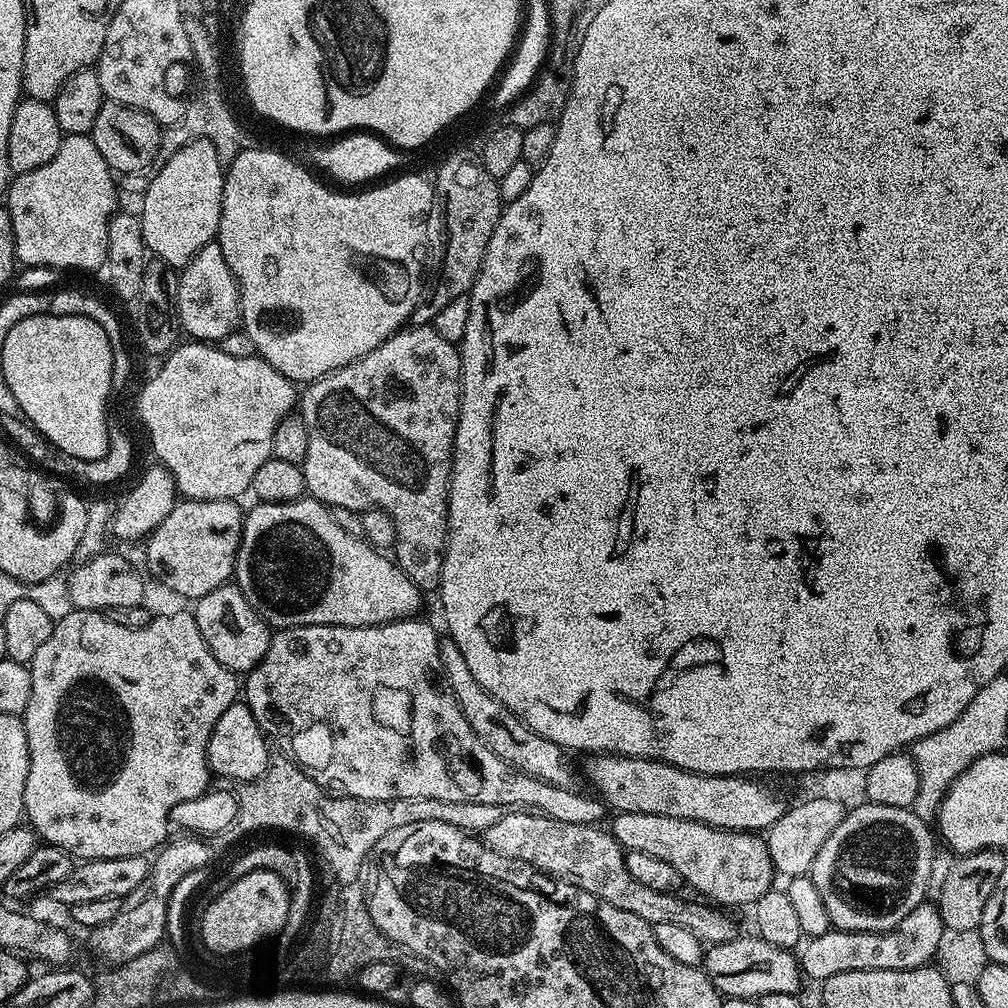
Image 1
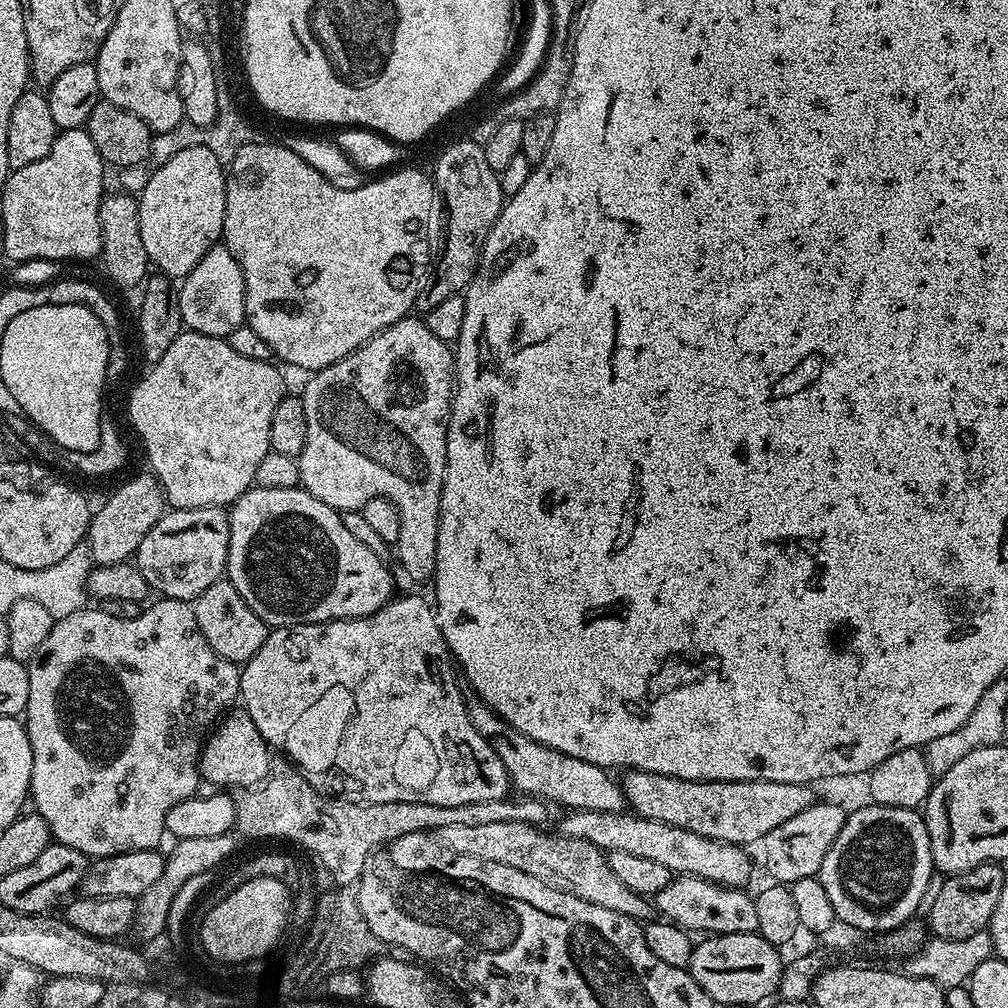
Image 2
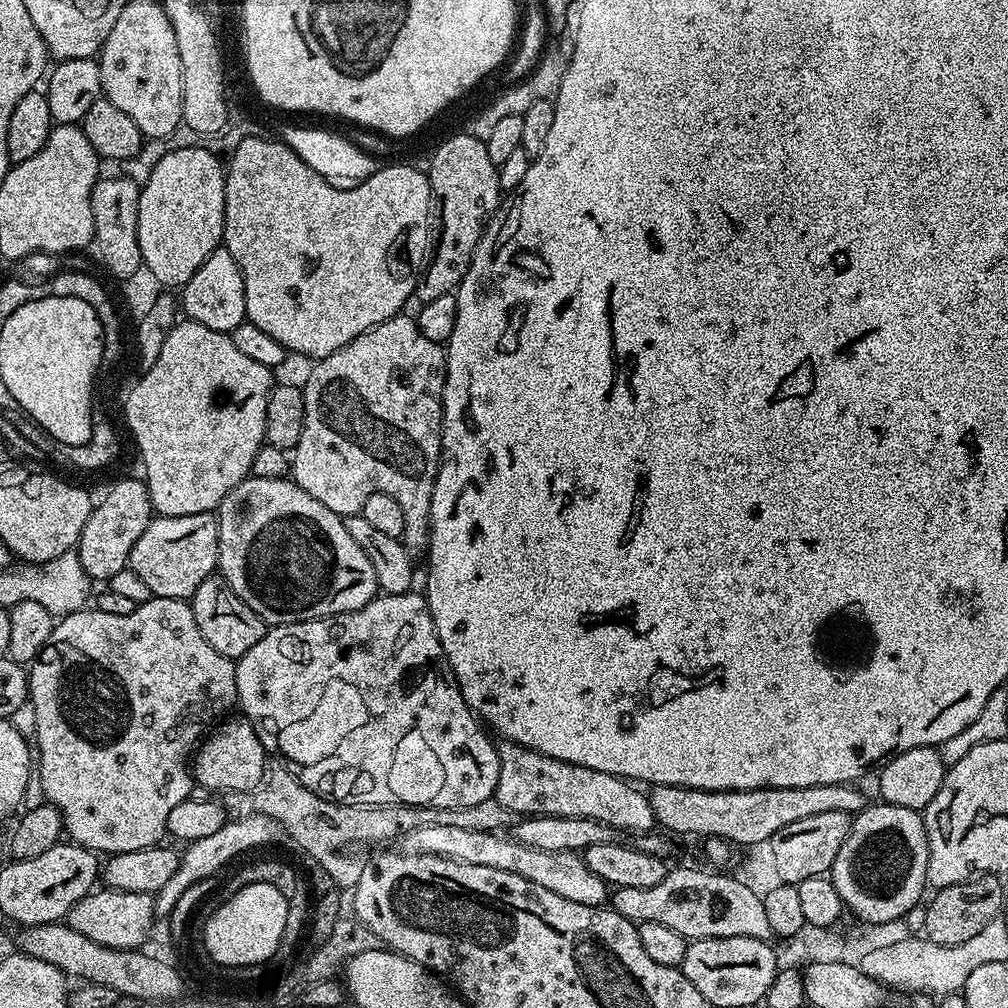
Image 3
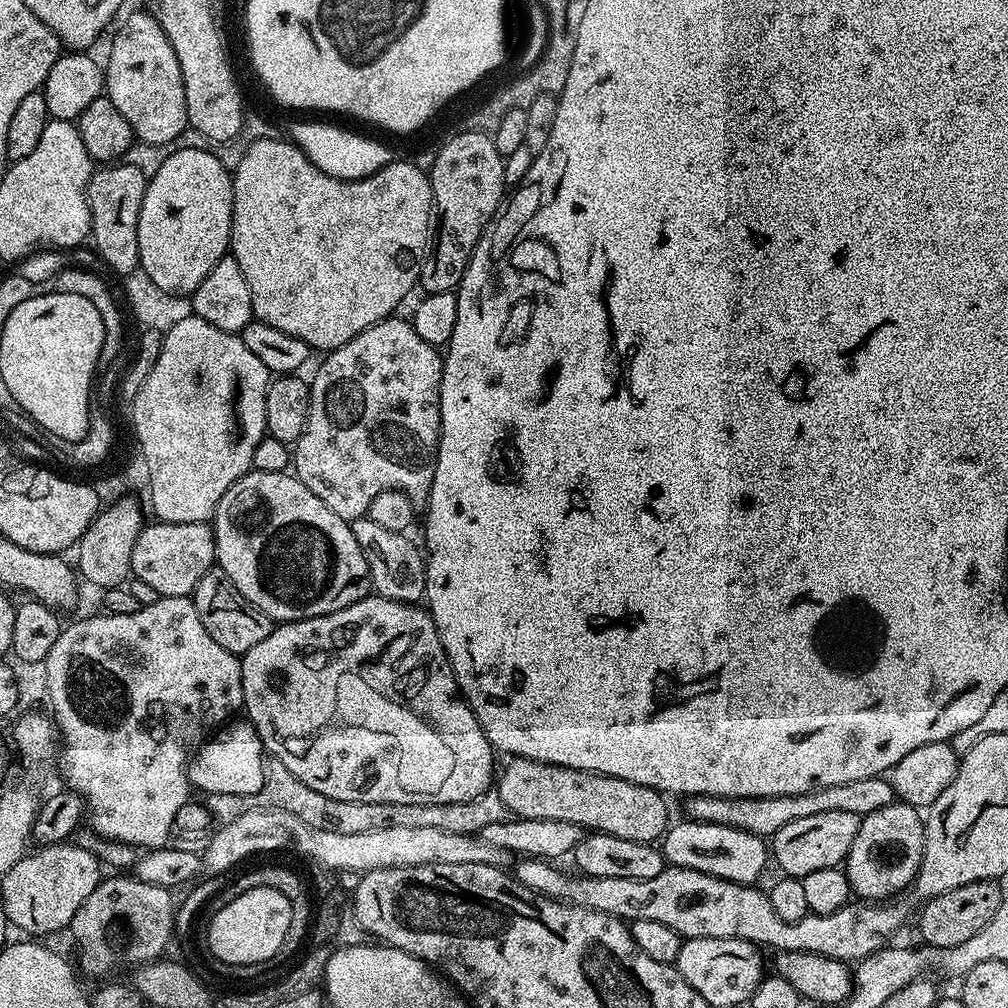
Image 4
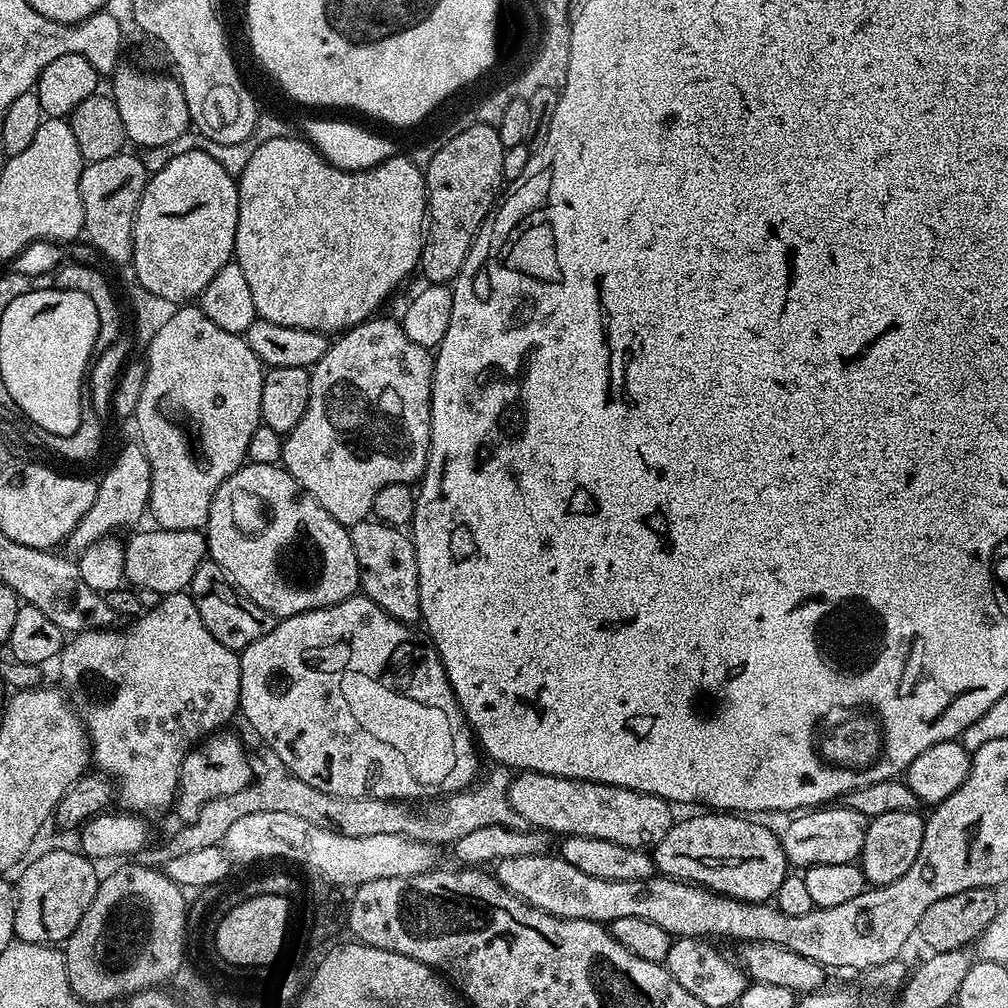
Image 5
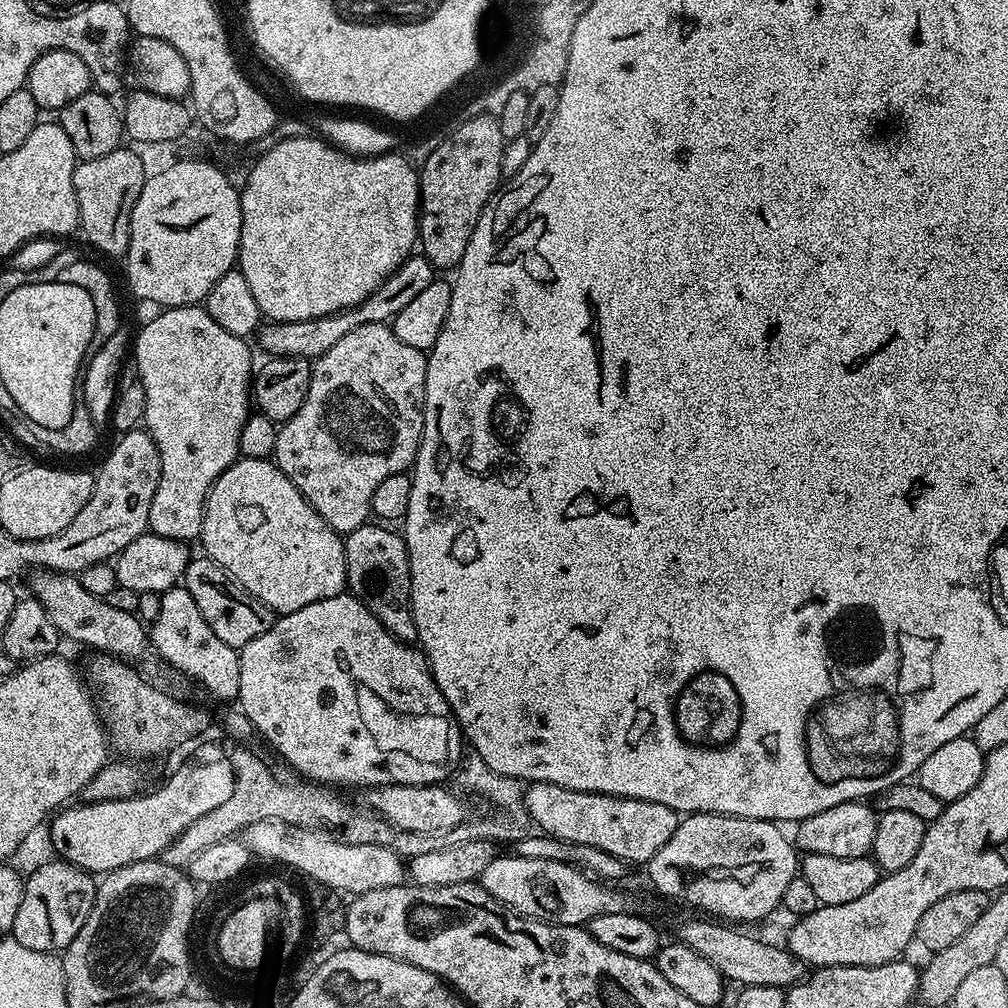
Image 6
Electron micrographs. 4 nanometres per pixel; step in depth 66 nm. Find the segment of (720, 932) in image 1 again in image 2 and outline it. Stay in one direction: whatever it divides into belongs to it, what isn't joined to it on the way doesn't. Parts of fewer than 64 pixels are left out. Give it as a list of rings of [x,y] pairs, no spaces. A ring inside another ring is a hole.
[[[494,818],[485,824],[478,826],[446,826],[439,829],[439,839],[443,841],[452,851],[463,856],[473,856],[486,862],[502,862],[502,866],[514,866],[514,870],[522,870],[522,874],[534,874],[534,878],[542,878],[550,886],[554,886],[563,892],[574,894],[586,902],[594,902],[594,906],[606,906],[606,910],[618,910],[618,914],[632,916],[641,922],[648,922],[653,919],[654,908],[649,897],[634,894],[626,886],[622,886],[619,878],[615,877],[614,870],[610,870],[608,857],[601,852],[598,846],[590,842],[582,842],[582,838],[570,838],[535,828],[524,820],[500,820]]]

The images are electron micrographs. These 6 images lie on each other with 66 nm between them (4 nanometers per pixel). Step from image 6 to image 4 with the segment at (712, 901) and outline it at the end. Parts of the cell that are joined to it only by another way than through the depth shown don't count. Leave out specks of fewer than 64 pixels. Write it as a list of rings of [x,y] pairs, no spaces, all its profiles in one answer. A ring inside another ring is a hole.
[[[687,818],[681,824],[673,823],[662,837],[665,861],[674,868],[689,868],[729,880],[735,884],[757,883],[756,879],[770,864],[770,848],[761,837],[734,826],[698,822]]]

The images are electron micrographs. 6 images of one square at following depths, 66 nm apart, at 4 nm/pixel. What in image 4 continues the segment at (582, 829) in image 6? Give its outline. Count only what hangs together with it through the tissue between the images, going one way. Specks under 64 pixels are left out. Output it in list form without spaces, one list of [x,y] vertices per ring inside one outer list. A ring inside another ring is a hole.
[[[512,758],[507,761],[504,773],[499,773],[494,792],[500,795],[499,803],[513,817],[522,820],[549,820],[550,822],[574,822],[585,830],[605,832],[614,838],[626,838],[630,842],[650,844],[659,841],[670,827],[668,820],[668,804],[661,793],[634,782],[626,782],[622,778],[603,776],[593,772],[574,770],[566,766],[543,764],[533,760]]]

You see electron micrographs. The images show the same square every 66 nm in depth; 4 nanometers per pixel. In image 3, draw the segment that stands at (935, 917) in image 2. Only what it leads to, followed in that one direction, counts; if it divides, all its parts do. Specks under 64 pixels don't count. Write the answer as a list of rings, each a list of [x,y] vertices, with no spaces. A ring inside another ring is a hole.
[[[977,874],[954,886],[946,886],[935,893],[936,897],[924,912],[923,935],[943,946],[969,941],[987,923],[997,919],[1004,908],[1004,884],[999,875]]]

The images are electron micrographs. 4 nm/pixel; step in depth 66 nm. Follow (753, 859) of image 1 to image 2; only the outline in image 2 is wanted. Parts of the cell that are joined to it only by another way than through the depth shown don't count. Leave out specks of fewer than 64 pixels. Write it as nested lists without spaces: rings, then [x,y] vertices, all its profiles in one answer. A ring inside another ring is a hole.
[[[572,810],[561,822],[558,828],[559,835],[570,838],[582,838],[582,842],[590,842],[598,846],[601,852],[617,852],[622,850],[626,854],[634,854],[641,858],[650,858],[653,862],[658,862],[661,866],[669,868],[673,874],[683,874],[686,876],[697,876],[703,880],[709,880],[715,884],[721,884],[723,888],[743,889],[744,883],[752,876],[752,860],[747,856],[745,849],[738,844],[727,844],[714,838],[706,838],[702,834],[694,834],[690,830],[682,830],[678,826],[666,826],[662,822],[654,822],[650,818],[642,818],[631,811],[622,812],[599,812],[598,810],[582,810],[581,812]]]

